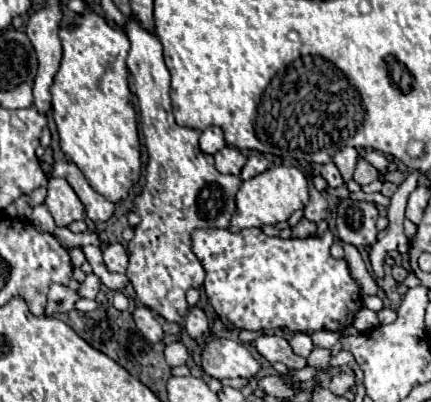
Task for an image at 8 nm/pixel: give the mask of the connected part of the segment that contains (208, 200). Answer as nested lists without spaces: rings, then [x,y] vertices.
[[[128,19],[126,23],[126,35],[130,39],[130,55],[128,55],[128,69],[134,77],[136,85],[136,97],[140,101],[140,115],[142,115],[142,131],[146,139],[148,149],[148,165],[146,165],[146,187],[142,195],[136,197],[136,213],[142,217],[140,225],[134,229],[136,235],[128,243],[128,267],[126,277],[130,279],[136,299],[146,305],[148,309],[156,311],[164,319],[182,325],[184,317],[189,310],[186,301],[186,291],[190,287],[200,287],[206,271],[202,263],[196,259],[194,251],[190,249],[190,233],[204,227],[216,227],[216,229],[228,229],[230,219],[236,211],[234,197],[240,189],[240,177],[234,175],[222,175],[214,167],[212,155],[206,155],[198,147],[200,133],[190,127],[180,127],[174,121],[172,115],[172,103],[170,103],[170,73],[162,59],[162,43],[156,35],[144,31],[134,19]]]

